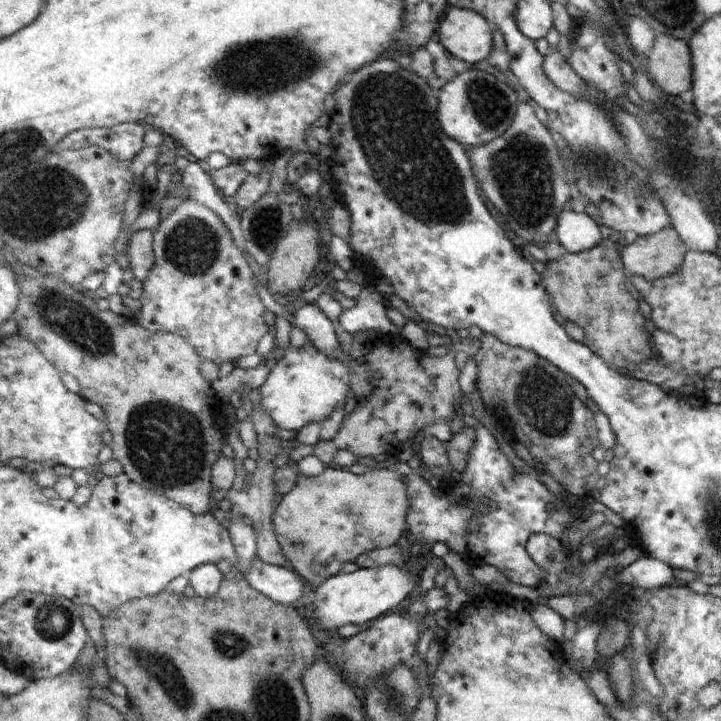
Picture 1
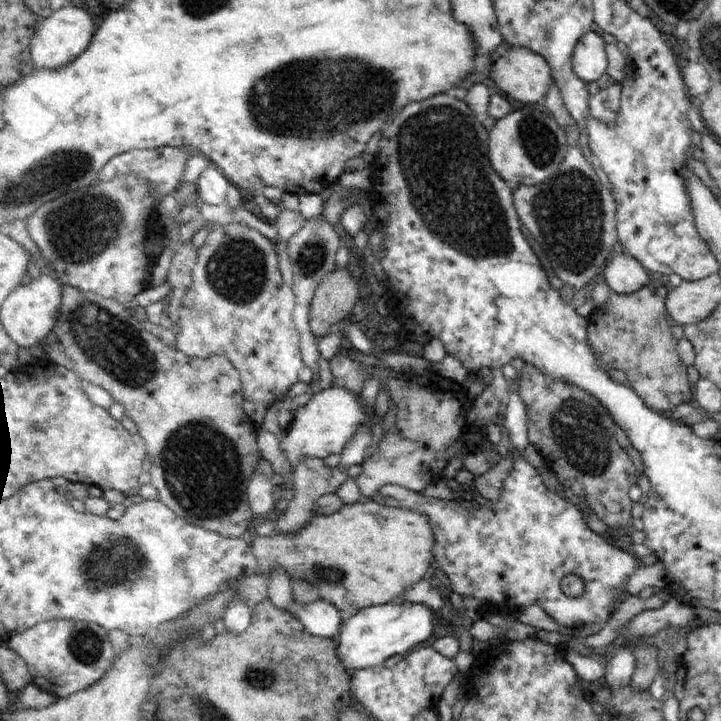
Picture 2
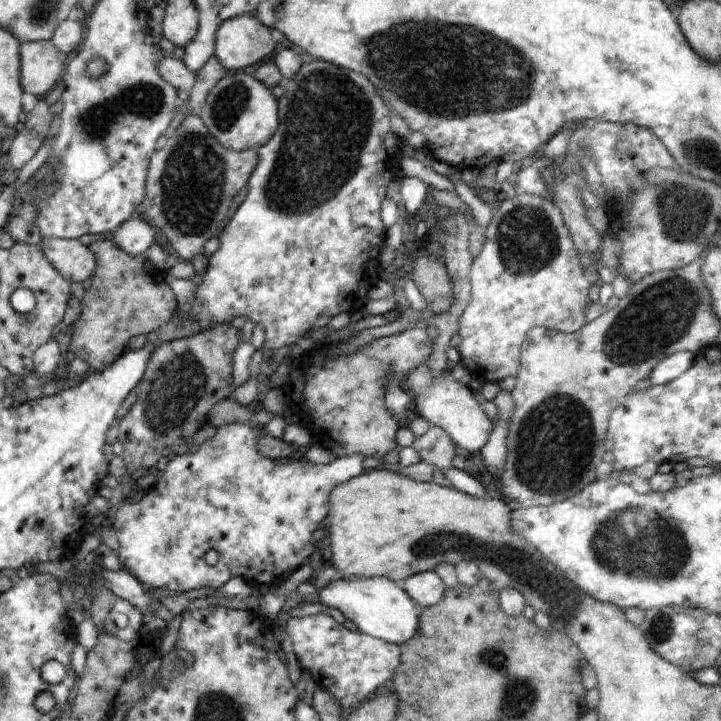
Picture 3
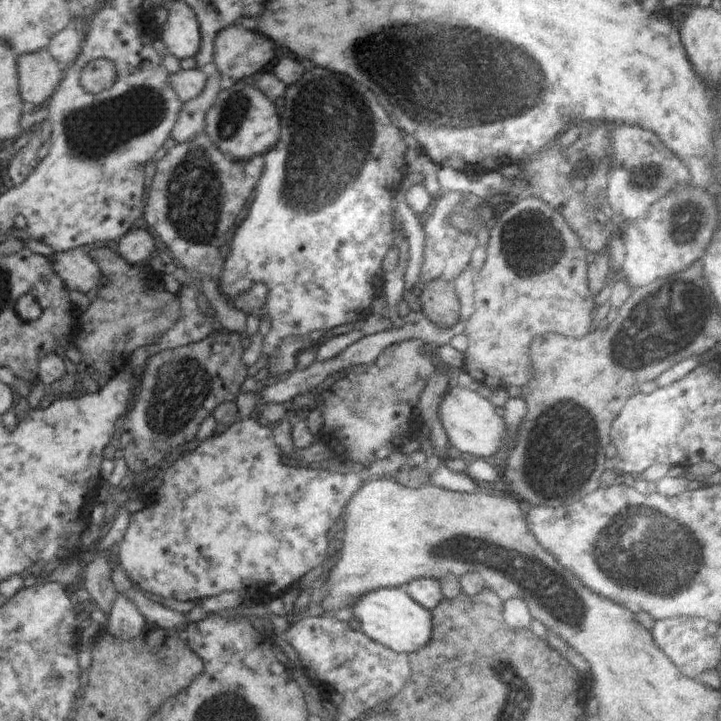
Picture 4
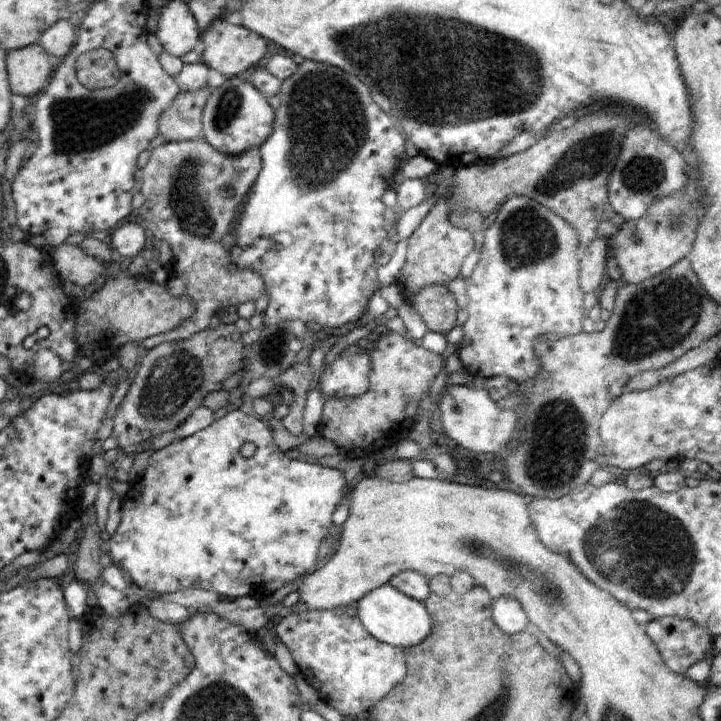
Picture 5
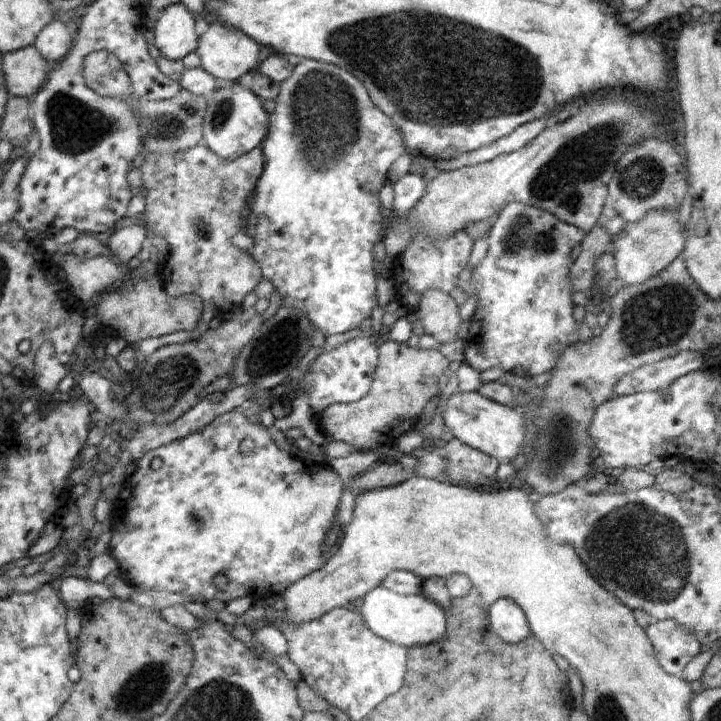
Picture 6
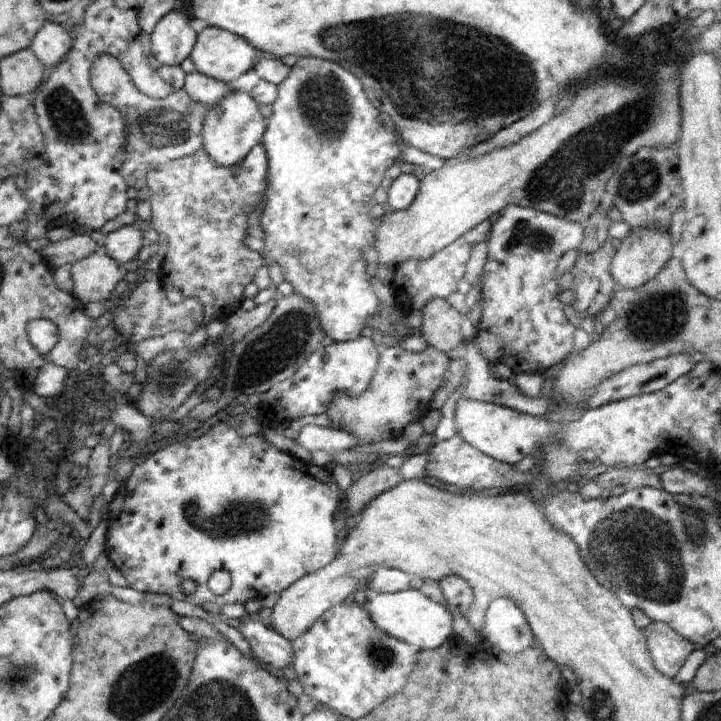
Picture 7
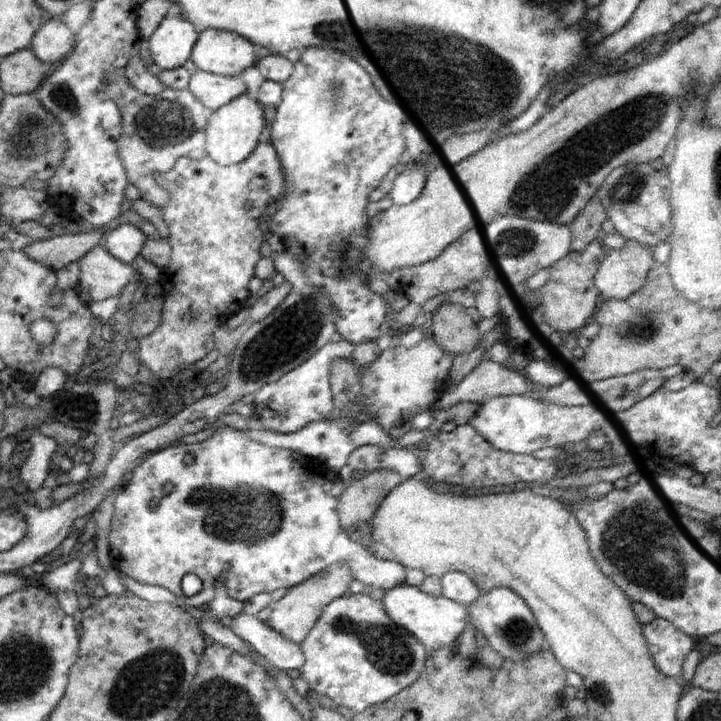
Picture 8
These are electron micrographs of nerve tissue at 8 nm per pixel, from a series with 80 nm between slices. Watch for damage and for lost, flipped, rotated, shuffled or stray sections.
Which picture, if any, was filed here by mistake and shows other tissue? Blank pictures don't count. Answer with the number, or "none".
none

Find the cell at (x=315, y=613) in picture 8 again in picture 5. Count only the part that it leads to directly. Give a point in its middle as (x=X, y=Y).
(x=642, y=714)

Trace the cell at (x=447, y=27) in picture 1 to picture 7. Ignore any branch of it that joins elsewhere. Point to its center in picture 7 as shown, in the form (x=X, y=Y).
(x=217, y=54)

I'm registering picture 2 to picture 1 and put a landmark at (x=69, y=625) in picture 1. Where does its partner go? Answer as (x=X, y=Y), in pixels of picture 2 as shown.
(x=98, y=647)

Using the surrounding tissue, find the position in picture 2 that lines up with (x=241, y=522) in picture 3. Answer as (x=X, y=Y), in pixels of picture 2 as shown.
(x=512, y=559)

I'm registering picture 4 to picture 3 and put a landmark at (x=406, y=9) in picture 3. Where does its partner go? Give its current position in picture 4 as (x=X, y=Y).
(x=409, y=15)

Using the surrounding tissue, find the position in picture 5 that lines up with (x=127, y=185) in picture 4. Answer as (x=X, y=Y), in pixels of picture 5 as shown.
(x=123, y=177)

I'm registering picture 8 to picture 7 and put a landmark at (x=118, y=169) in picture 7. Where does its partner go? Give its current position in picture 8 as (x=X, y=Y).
(x=122, y=166)

